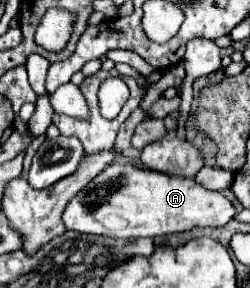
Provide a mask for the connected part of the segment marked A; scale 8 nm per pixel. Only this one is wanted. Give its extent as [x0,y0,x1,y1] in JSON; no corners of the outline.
[62,162,234,238]

